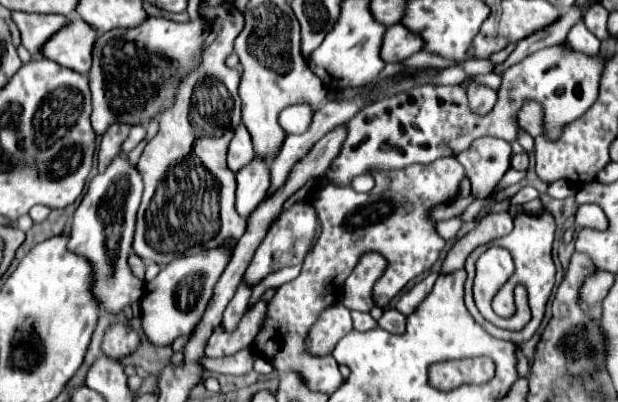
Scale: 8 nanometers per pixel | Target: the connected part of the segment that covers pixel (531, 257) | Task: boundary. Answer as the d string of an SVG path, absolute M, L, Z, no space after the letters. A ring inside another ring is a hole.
M544 211L544 213L540 213L540 215L528 215L528 213L524 213L524 215L520 215L518 219L514 219L514 229L512 229L512 233L508 233L508 235L504 235L504 237L498 237L498 239L492 239L492 241L488 241L486 245L476 247L476 249L466 257L466 265L464 265L464 269L466 269L466 273L468 273L468 279L466 279L466 285L464 285L466 307L468 307L470 315L476 319L476 323L480 323L490 335L494 335L494 337L498 337L498 339L512 341L512 343L524 343L524 341L528 341L528 339L534 335L534 331L538 329L538 325L540 325L540 321L542 321L542 317L544 317L544 307L546 307L546 301L548 301L548 297L550 297L550 293L552 293L550 289L554 287L554 275L556 275L556 267L554 267L554 261L552 261L552 257L550 257L550 249L552 249L552 241L554 241L554 231L556 231L556 223L554 223L554 217L552 217L548 211ZM492 245L506 247L506 249L512 253L512 259L514 259L514 265L516 265L516 271L514 271L514 275L510 277L510 281L498 291L498 297L496 297L496 301L494 301L494 309L496 309L498 313L512 315L512 313L514 313L512 289L514 289L516 285L522 285L522 287L526 287L526 291L528 291L528 305L530 305L530 311L532 311L532 319L530 319L528 325L526 325L524 329L520 329L520 331L508 331L508 329L494 327L492 323L488 323L488 321L478 313L478 309L476 309L476 305L474 305L474 299L472 299L474 263L476 263L476 259L478 259L488 247L492 247Z

